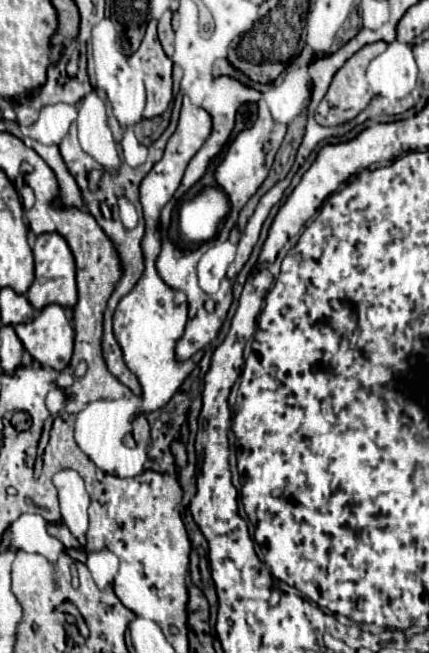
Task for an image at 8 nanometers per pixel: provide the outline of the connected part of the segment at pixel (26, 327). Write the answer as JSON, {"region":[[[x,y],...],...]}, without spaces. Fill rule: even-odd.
{"region":[[[56,303],[46,305],[30,323],[14,325],[24,349],[42,365],[62,371],[72,357],[74,329],[64,309]]]}

